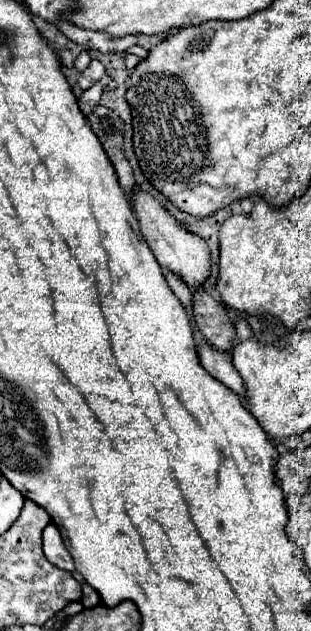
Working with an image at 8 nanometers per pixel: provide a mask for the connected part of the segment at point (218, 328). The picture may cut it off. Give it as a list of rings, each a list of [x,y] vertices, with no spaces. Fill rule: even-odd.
[[[197,290],[193,294],[193,300],[195,300],[193,320],[199,328],[199,332],[215,348],[219,348],[221,352],[229,352],[229,348],[237,336],[229,310],[205,290]]]

